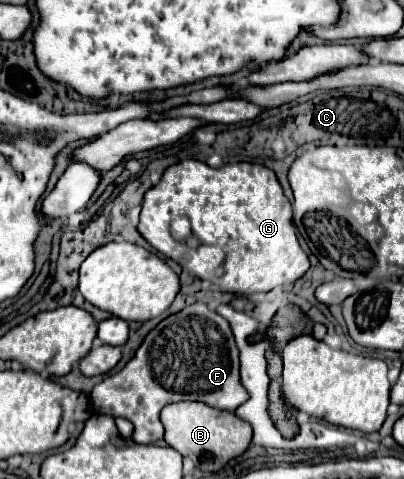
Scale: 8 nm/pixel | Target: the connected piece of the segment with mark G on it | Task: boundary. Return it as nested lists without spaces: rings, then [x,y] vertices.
[[[189,158],[169,166],[159,184],[147,190],[137,230],[157,252],[175,260],[189,274],[221,286],[223,292],[269,292],[275,286],[293,284],[309,270],[309,258],[297,242],[291,204],[275,172],[253,162],[211,168]]]

